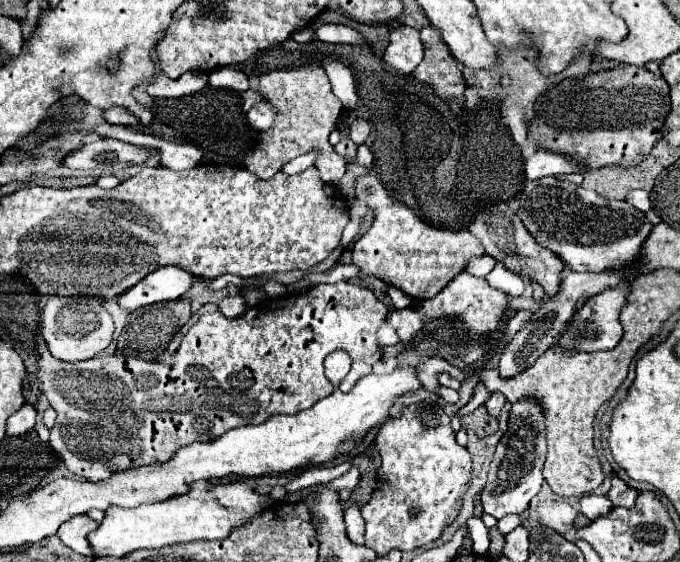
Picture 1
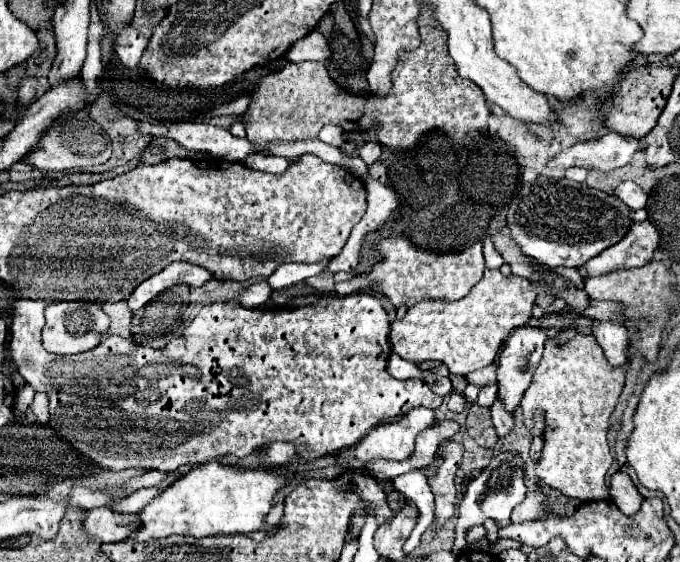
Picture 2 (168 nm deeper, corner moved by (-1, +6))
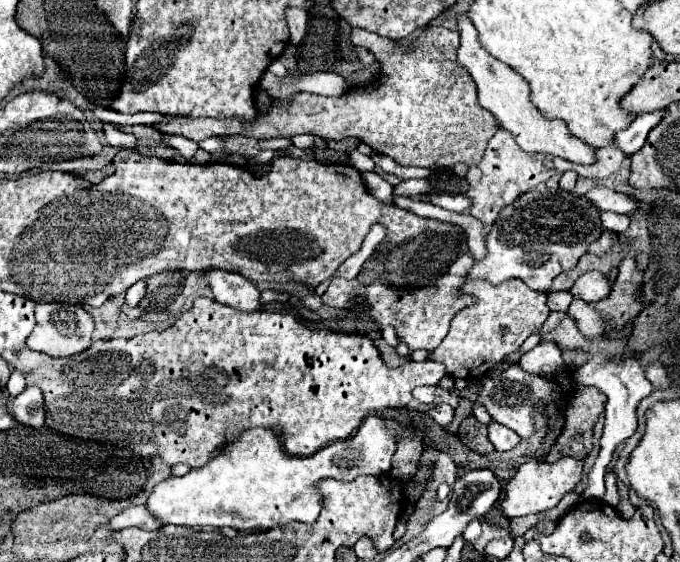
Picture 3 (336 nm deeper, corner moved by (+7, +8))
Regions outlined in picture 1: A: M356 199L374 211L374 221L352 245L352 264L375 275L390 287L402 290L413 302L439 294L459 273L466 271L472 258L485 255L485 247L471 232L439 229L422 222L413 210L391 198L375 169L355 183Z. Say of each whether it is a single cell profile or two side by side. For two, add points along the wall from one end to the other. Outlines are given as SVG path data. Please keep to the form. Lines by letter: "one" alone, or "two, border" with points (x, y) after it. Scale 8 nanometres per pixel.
A: one

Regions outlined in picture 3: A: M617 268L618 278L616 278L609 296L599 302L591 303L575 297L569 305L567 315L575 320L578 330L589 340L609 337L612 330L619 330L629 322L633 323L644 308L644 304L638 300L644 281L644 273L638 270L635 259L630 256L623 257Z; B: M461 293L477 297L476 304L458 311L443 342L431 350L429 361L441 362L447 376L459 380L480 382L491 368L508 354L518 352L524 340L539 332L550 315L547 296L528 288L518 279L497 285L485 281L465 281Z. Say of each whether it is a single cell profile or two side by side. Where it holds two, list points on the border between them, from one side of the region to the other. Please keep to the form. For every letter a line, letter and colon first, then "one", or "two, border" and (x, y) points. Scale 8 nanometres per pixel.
A: one
B: one

